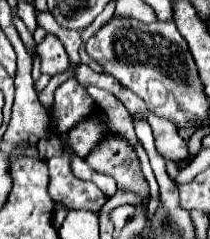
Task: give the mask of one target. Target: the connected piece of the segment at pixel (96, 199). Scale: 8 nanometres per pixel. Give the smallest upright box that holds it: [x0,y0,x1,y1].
[48,156,106,212]

